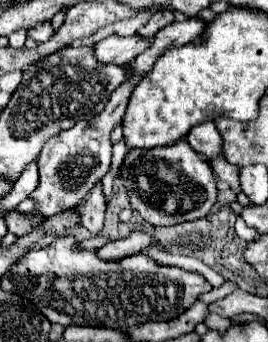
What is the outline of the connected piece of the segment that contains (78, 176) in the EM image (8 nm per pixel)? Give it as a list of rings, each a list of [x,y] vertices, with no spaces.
[[[126,64],[128,68],[128,76],[124,80],[124,84],[112,92],[110,102],[106,104],[106,108],[102,110],[102,114],[98,114],[90,126],[78,122],[74,124],[70,130],[60,132],[58,136],[50,138],[46,142],[46,146],[42,148],[42,154],[38,158],[38,170],[40,170],[40,186],[32,192],[30,200],[34,200],[34,212],[42,214],[44,218],[50,218],[58,212],[64,212],[68,208],[78,206],[86,192],[90,192],[90,188],[94,188],[96,182],[102,180],[102,176],[108,172],[110,168],[110,154],[112,154],[112,144],[110,144],[110,132],[116,124],[122,122],[122,116],[126,112],[130,94],[134,90],[134,86],[144,78],[144,76],[134,76],[134,72],[130,72],[130,64]]]

